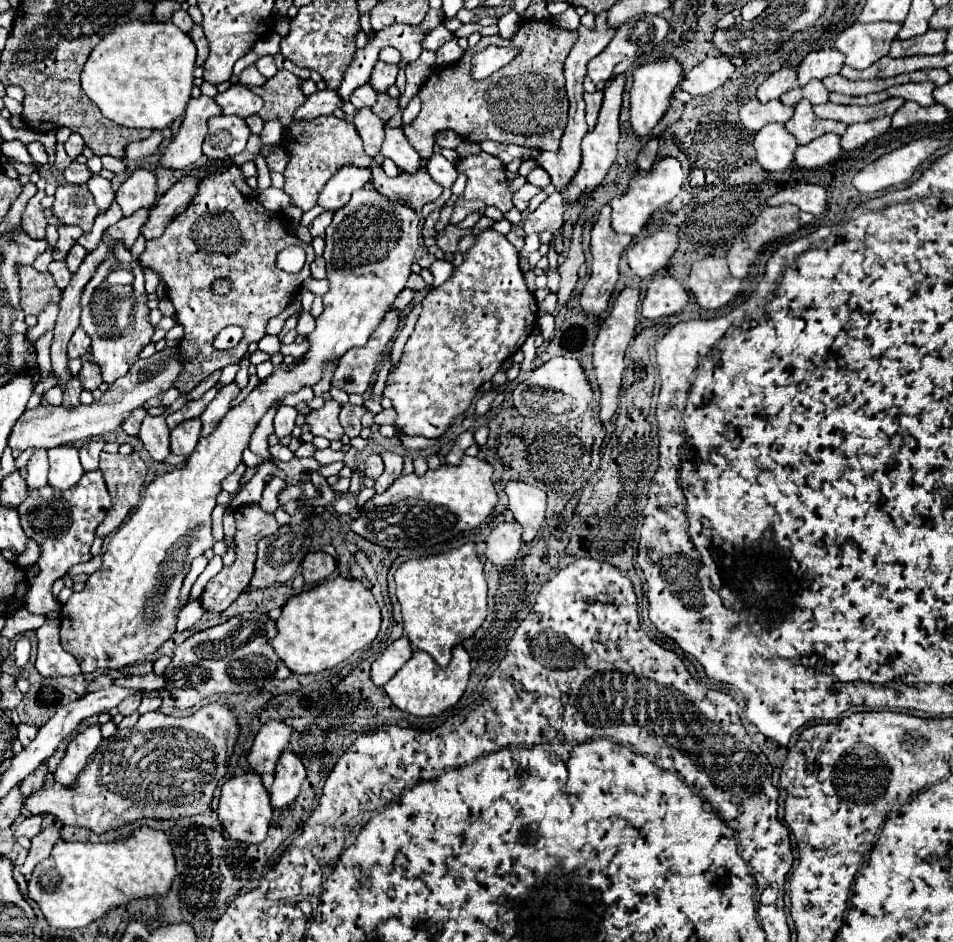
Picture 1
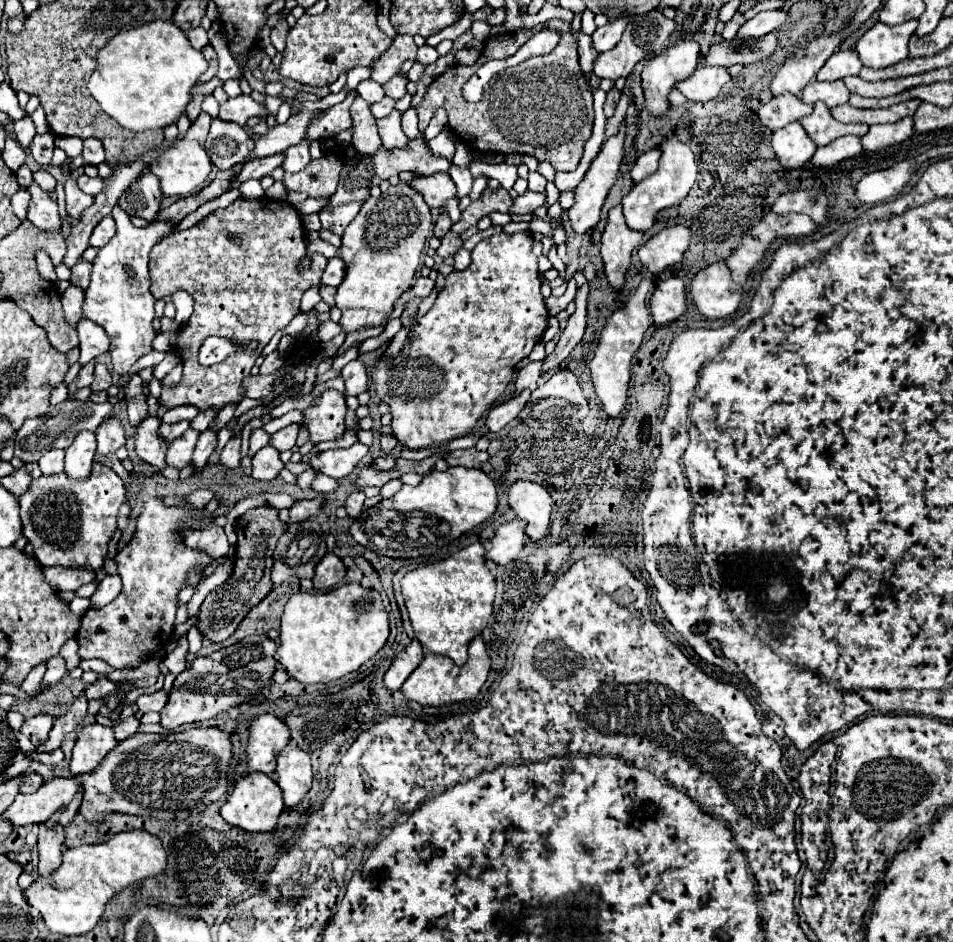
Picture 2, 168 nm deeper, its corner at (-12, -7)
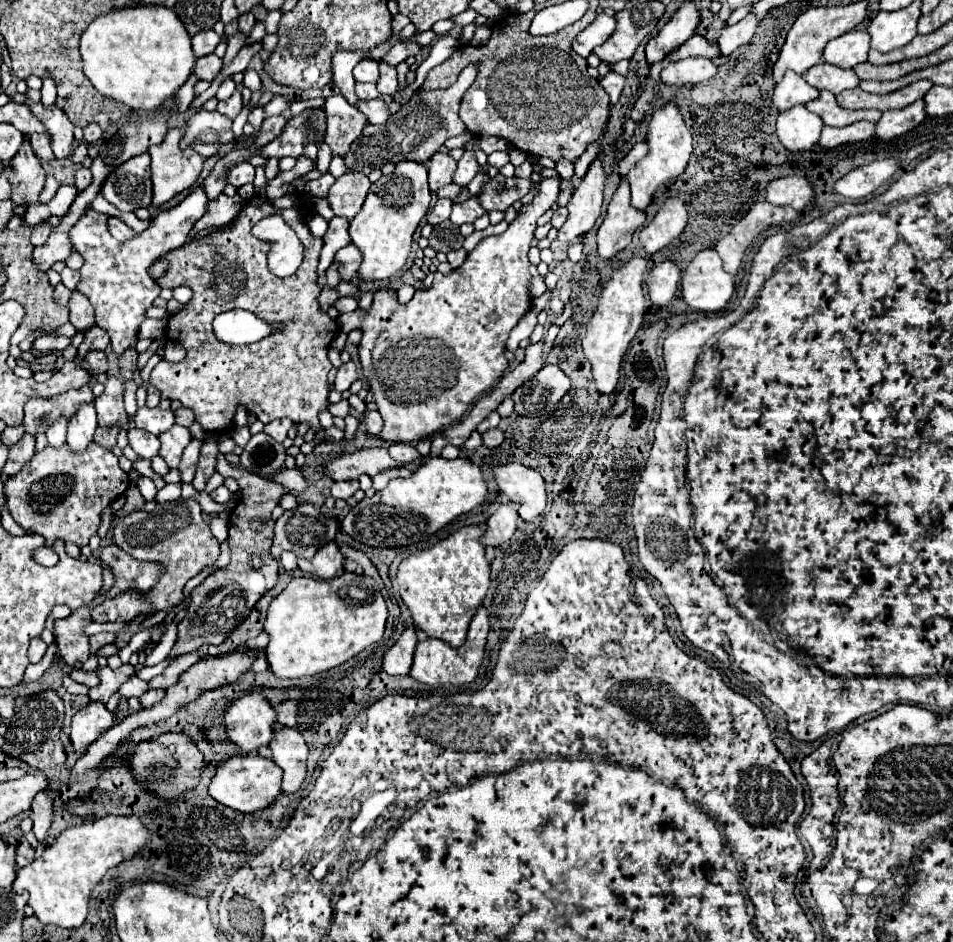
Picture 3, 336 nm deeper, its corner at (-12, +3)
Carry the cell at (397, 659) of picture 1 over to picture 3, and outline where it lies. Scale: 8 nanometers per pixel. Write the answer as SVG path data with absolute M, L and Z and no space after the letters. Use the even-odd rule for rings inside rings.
M407 628L401 638L391 646L383 656L383 668L391 676L405 676L411 670L413 664L413 652L417 646L417 634L415 628Z

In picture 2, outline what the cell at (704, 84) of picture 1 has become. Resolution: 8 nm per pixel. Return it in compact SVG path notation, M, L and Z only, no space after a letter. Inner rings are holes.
M701 66L695 70L693 76L689 76L687 80L679 82L677 88L693 102L705 102L705 100L713 100L721 88L731 80L727 68L721 66Z

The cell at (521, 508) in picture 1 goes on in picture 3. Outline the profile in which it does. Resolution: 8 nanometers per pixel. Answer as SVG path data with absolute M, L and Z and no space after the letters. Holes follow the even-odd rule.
M499 464L493 468L499 490L515 504L519 504L519 516L523 520L535 520L547 506L545 482L541 474L523 464Z

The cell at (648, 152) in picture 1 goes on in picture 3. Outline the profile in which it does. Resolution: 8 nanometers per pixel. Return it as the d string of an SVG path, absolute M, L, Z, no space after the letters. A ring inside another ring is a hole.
M637 142L637 144L631 148L631 152L619 162L619 174L621 174L621 176L627 176L627 172L629 172L647 152L649 152L647 142Z

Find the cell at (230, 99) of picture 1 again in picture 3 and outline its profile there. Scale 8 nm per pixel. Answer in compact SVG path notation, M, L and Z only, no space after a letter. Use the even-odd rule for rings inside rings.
M235 90L235 94L231 98L227 98L227 100L217 104L217 112L221 112L223 116L227 116L231 120L241 112L241 108L243 108L243 100L241 100L241 92L239 90Z

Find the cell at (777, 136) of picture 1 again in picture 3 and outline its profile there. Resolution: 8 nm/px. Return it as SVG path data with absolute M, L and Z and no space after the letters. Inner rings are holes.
M803 104L793 106L779 114L777 136L787 150L811 150L817 144L823 122L817 114L809 112Z

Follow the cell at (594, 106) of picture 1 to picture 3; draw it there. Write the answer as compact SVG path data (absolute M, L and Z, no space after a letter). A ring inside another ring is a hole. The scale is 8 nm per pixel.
M609 72L603 80L599 80L599 84L611 96L611 104L615 104L619 100L619 96L621 96L621 90L623 90L623 84L625 84L625 76L621 76L617 72Z

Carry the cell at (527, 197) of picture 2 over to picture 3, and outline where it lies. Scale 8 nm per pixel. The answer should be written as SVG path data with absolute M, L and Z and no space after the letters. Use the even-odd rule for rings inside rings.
M497 174L487 184L483 184L477 198L485 212L491 212L491 210L505 212L513 202L521 200L531 186L533 186L531 180L523 180L515 176L505 178L503 174Z

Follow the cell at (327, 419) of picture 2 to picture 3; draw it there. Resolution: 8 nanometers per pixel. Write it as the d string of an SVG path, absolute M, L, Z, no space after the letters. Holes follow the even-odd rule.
M306 203L301 207L305 211L293 208L279 210L305 246L303 264L289 278L279 278L269 272L269 246L251 234L255 222L265 218L265 214L271 214L267 204L261 208L245 206L231 230L215 230L199 242L189 240L185 246L165 256L169 260L169 270L161 280L157 280L159 286L189 286L193 290L189 304L175 312L167 322L169 340L183 344L187 358L177 364L167 362L167 374L155 374L155 368L149 382L161 390L163 398L175 398L185 408L191 408L195 412L195 420L205 432L227 430L239 406L263 424L269 424L275 418L289 418L299 424L309 422L311 426L317 426L319 410L329 406L327 394L331 386L327 384L327 374L331 370L331 362L327 358L327 348L339 328L337 322L321 310L317 300L321 292L321 286L317 284L317 264L323 240L311 236L307 224L309 209ZM233 308L249 310L269 324L281 324L279 334L269 334L249 346L219 342L213 336L211 322L217 314ZM301 348L309 348L309 354L299 354L297 350Z

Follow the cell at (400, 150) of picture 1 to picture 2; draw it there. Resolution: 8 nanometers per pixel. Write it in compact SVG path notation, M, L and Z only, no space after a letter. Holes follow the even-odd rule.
M395 110L387 118L377 120L379 126L379 136L383 140L385 148L405 148L409 138L401 130L401 114Z

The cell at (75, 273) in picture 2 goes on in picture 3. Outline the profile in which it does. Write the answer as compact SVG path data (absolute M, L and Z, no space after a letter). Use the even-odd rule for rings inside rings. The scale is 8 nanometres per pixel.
M65 268L65 270L61 272L61 284L63 284L63 286L67 286L69 290L75 290L77 282L79 282L79 272L77 272L77 270Z

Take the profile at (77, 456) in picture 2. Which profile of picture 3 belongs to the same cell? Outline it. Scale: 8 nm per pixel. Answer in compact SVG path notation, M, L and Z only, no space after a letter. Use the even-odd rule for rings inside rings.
M93 402L79 406L79 410L69 418L69 430L67 430L67 442L73 452L83 452L89 442L93 442L93 434L97 430L97 412Z

